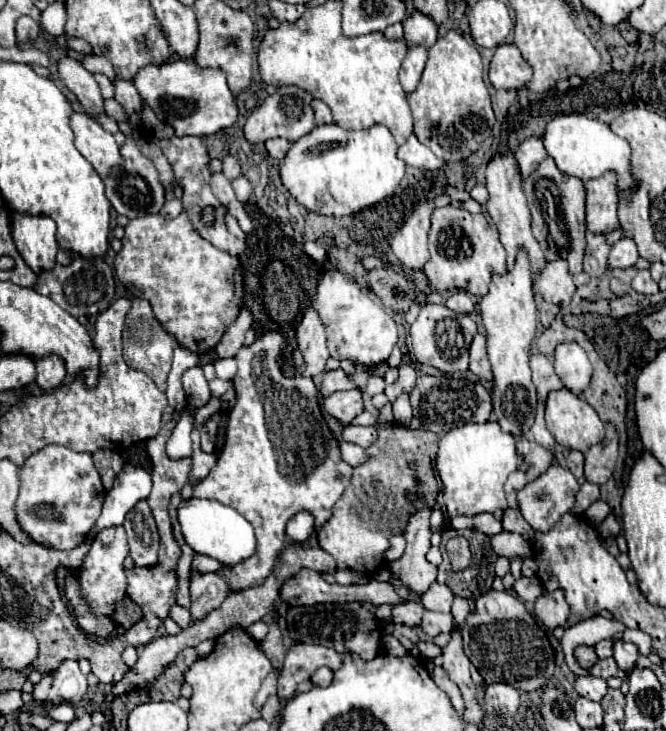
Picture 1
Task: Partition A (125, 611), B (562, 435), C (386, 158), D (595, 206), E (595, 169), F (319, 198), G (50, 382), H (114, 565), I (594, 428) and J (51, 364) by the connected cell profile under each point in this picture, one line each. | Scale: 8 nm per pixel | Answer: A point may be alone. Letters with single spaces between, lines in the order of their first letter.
A
B I
C F
D
E
G J
H

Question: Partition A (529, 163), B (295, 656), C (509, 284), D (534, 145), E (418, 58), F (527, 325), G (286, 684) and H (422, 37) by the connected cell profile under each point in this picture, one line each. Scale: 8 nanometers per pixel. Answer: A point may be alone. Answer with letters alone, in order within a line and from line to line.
A D
B G
C F
E
H

